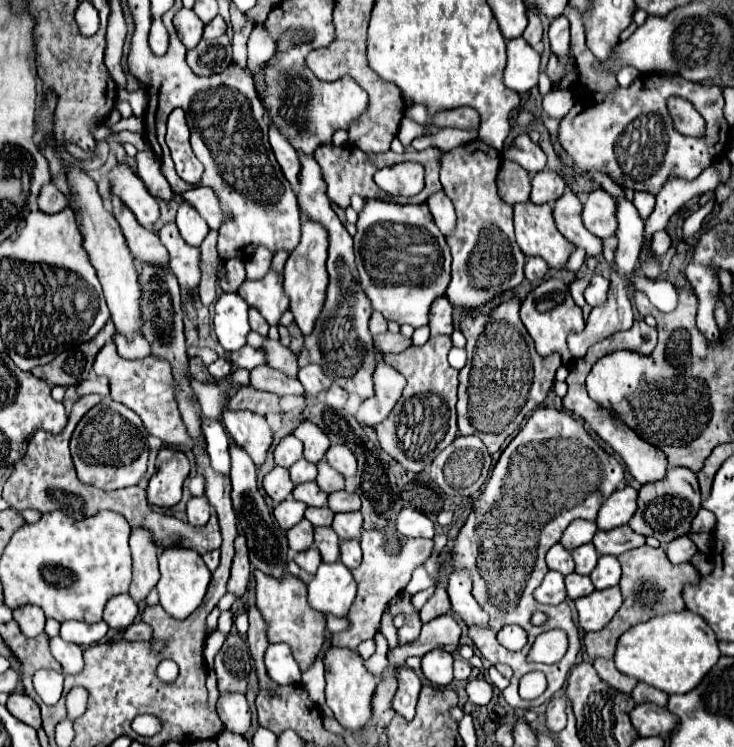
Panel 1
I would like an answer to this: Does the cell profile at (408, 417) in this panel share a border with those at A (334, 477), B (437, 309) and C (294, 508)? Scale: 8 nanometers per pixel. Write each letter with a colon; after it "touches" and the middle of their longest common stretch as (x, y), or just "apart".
A: apart
B: touches (440, 333)
C: apart

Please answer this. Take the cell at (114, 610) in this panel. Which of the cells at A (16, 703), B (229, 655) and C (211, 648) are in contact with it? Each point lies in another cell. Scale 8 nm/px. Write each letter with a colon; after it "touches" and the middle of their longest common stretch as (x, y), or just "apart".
A: apart
B: apart
C: apart

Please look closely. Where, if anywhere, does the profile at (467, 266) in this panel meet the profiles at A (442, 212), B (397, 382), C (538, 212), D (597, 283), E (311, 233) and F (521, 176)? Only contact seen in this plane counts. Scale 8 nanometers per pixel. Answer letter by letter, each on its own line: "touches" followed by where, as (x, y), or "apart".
A: touches (453, 208)
B: apart
C: touches (515, 235)
D: apart
E: apart
F: touches (497, 187)

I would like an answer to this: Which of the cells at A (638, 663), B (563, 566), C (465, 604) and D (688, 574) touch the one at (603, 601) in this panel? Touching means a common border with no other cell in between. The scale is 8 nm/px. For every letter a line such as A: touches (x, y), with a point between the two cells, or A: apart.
A: apart
B: apart
C: apart
D: touches (613, 615)

